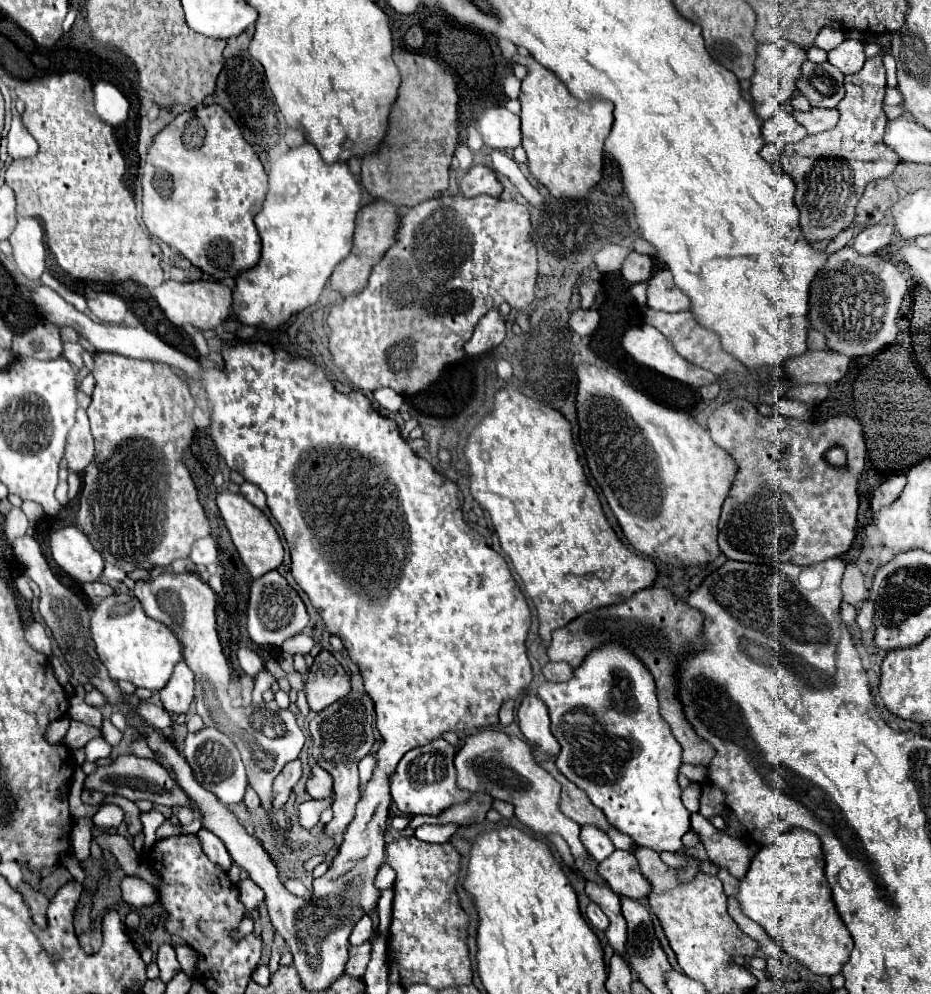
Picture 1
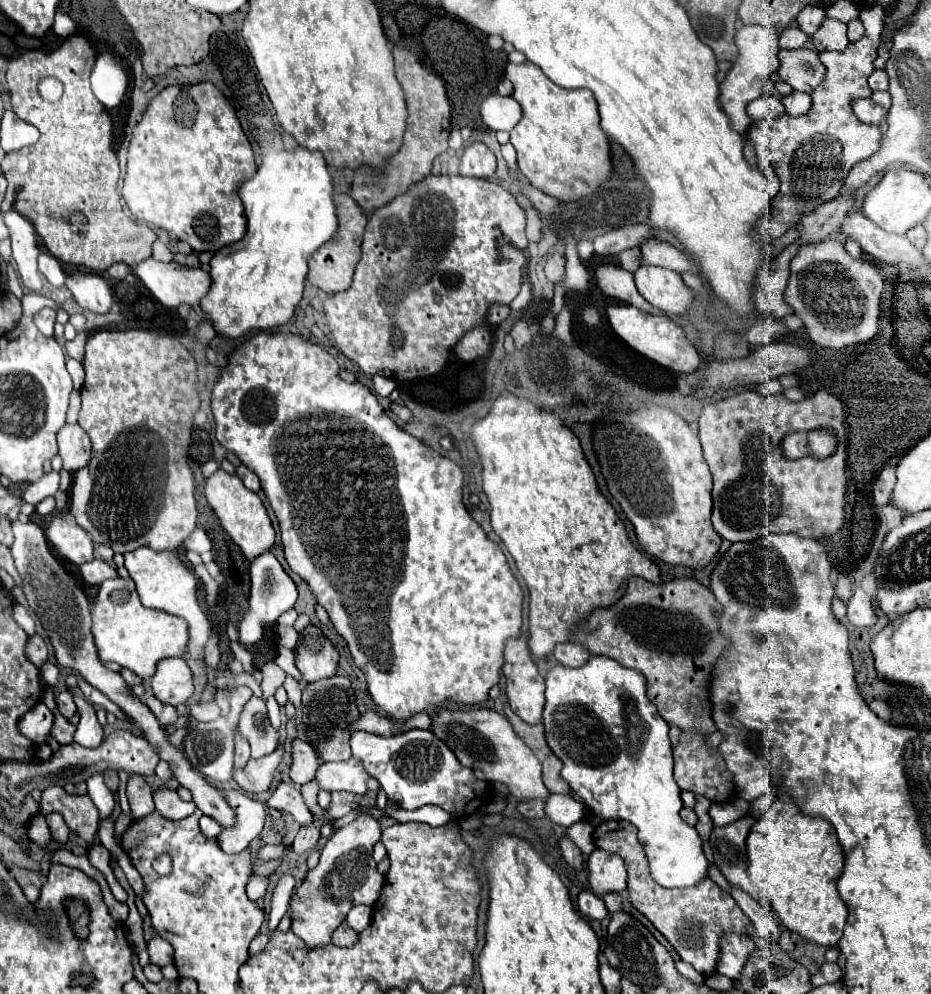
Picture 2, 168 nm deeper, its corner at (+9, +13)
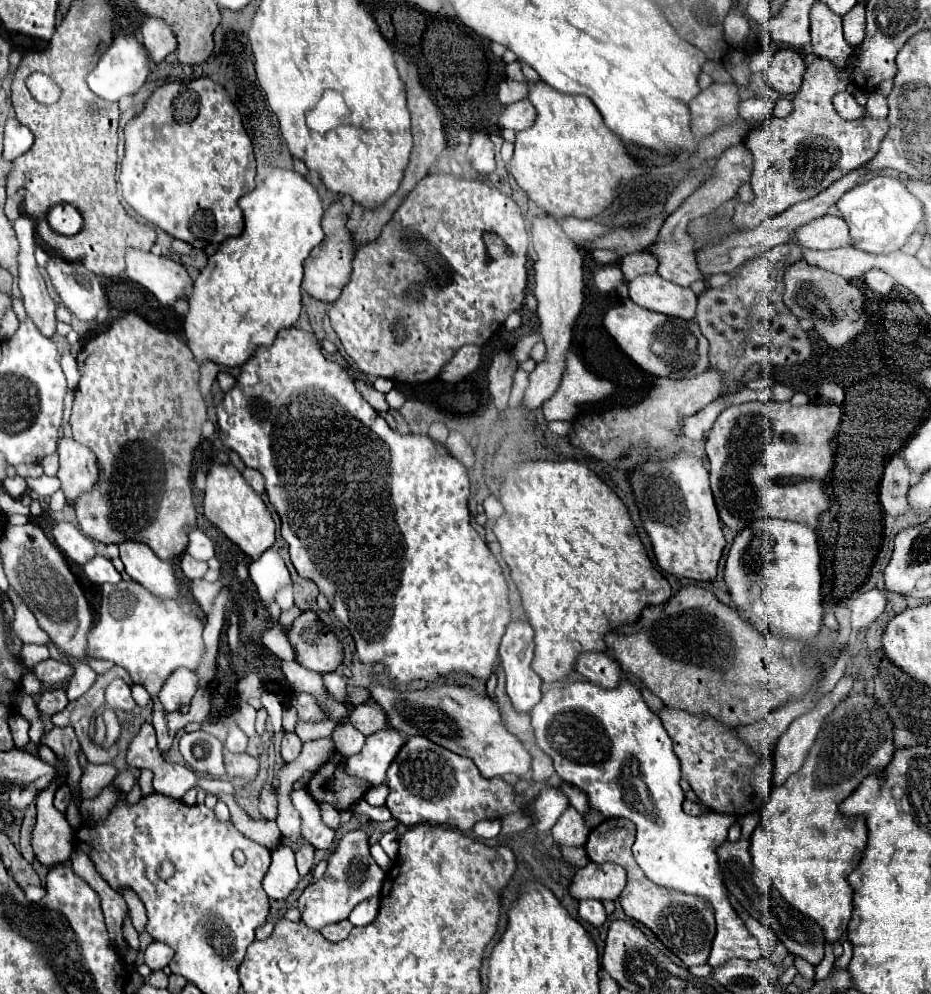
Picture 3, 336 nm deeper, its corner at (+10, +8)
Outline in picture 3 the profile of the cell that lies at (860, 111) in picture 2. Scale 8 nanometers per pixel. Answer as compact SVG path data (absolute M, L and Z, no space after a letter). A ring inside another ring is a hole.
M842 91L840 95L836 95L836 99L832 99L834 101L834 107L836 107L836 111L838 111L838 115L842 117L842 119L862 119L864 115L866 115L866 107L864 105L860 105L850 93L846 93L846 91Z

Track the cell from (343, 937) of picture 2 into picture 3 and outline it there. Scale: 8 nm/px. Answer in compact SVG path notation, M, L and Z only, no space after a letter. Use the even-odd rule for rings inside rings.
M340 921L340 923L334 923L334 925L328 925L324 927L324 931L320 931L324 935L324 939L332 941L332 943L338 943L338 941L344 941L352 931L352 923L350 921Z

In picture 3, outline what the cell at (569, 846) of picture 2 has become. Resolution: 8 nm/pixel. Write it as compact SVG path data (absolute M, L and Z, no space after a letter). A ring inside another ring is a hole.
M568 807L568 811L564 811L564 815L552 827L552 837L558 847L584 847L588 833L590 827L576 813L574 807Z

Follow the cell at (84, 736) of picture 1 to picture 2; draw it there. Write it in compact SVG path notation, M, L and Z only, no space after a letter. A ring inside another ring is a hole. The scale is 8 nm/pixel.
M65 690L65 692L61 692L61 694L55 698L55 702L57 702L59 712L61 712L65 718L71 718L71 716L77 712L75 702L73 702L73 696L71 696L67 690Z

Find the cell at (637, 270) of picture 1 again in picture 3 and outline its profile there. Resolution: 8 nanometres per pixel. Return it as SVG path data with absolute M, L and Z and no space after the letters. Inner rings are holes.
M636 251L636 253L628 253L628 255L622 257L620 269L622 269L626 281L632 281L636 275L656 273L658 263L656 263L656 257L652 257L650 253L646 253L646 251Z

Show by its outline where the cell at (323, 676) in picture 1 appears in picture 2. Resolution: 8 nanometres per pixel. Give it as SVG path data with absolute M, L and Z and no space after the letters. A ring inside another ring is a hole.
M309 624L301 634L295 648L295 664L303 674L305 682L315 682L335 674L339 652L325 634Z

